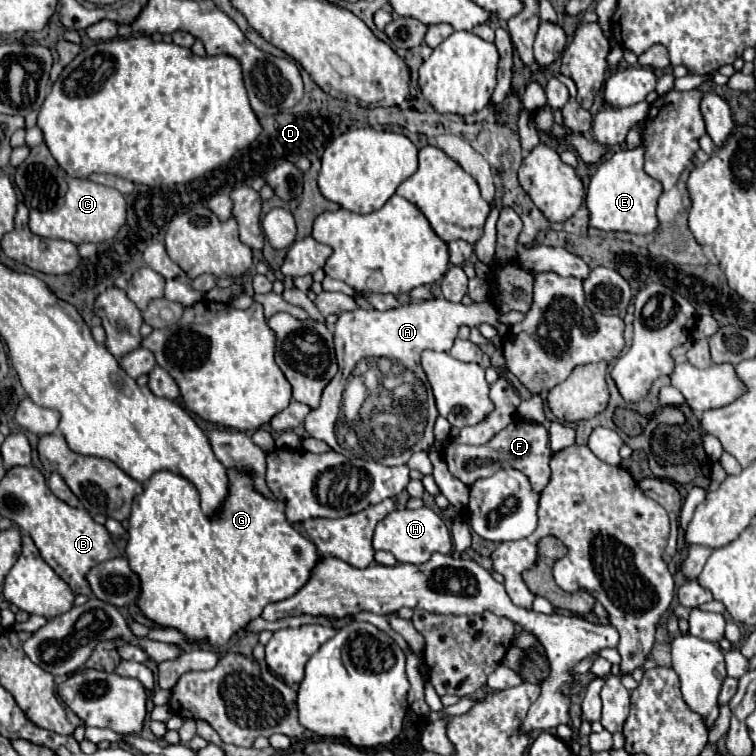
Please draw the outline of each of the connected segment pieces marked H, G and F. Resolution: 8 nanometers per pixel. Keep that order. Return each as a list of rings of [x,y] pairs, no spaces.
[[[427,507],[421,509],[395,509],[391,511],[385,519],[381,519],[375,527],[375,535],[373,535],[373,549],[379,551],[391,551],[399,563],[425,563],[429,561],[431,553],[451,553],[453,549],[453,541],[451,541],[451,533],[445,525],[445,521]]]
[[[231,467],[227,471],[227,497],[223,499],[223,507],[213,515],[207,517],[203,515],[201,507],[199,507],[199,495],[195,485],[185,479],[183,475],[171,473],[171,471],[157,471],[151,475],[151,479],[147,483],[143,483],[143,493],[137,495],[133,499],[133,507],[131,507],[131,517],[129,517],[129,543],[127,543],[127,557],[129,557],[129,565],[131,569],[139,575],[141,579],[141,599],[139,599],[139,607],[141,611],[155,623],[163,625],[163,627],[173,627],[179,629],[181,633],[185,633],[189,639],[207,639],[209,645],[225,645],[235,633],[239,633],[251,619],[259,617],[263,607],[281,599],[289,599],[291,595],[295,595],[311,577],[311,571],[315,569],[315,565],[321,561],[321,555],[317,551],[317,547],[297,529],[293,527],[287,517],[285,517],[285,499],[271,499],[261,495],[255,489],[255,475],[249,471],[237,471],[235,467]]]
[[[515,421],[503,431],[499,431],[495,437],[491,437],[483,445],[459,445],[459,443],[447,443],[441,451],[443,461],[447,463],[449,471],[453,477],[463,481],[465,485],[473,485],[477,479],[493,475],[501,467],[517,467],[523,471],[533,489],[537,493],[543,491],[543,487],[549,483],[549,459],[551,459],[551,449],[549,449],[549,433],[543,425],[531,425],[525,421]]]

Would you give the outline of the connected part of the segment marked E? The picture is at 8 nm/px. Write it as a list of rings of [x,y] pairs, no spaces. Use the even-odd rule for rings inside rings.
[[[643,147],[639,149],[619,149],[617,153],[613,153],[611,159],[603,161],[595,175],[591,177],[589,189],[587,189],[587,197],[585,197],[585,205],[589,209],[589,225],[601,231],[627,231],[627,233],[635,233],[635,235],[647,235],[653,233],[657,229],[657,217],[655,217],[655,209],[657,209],[657,199],[661,195],[661,183],[657,183],[655,179],[649,179],[649,175],[645,175],[643,171]]]

